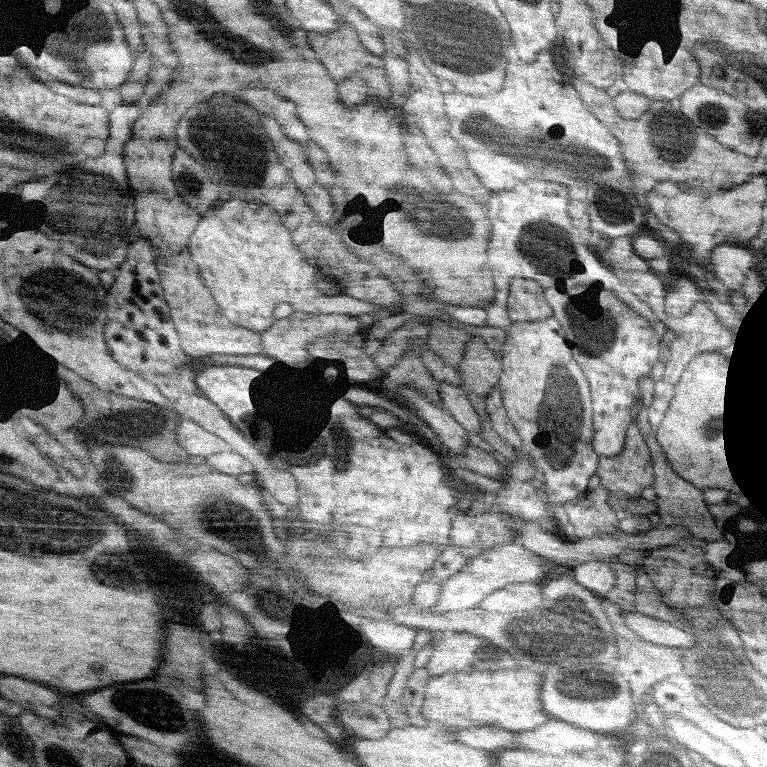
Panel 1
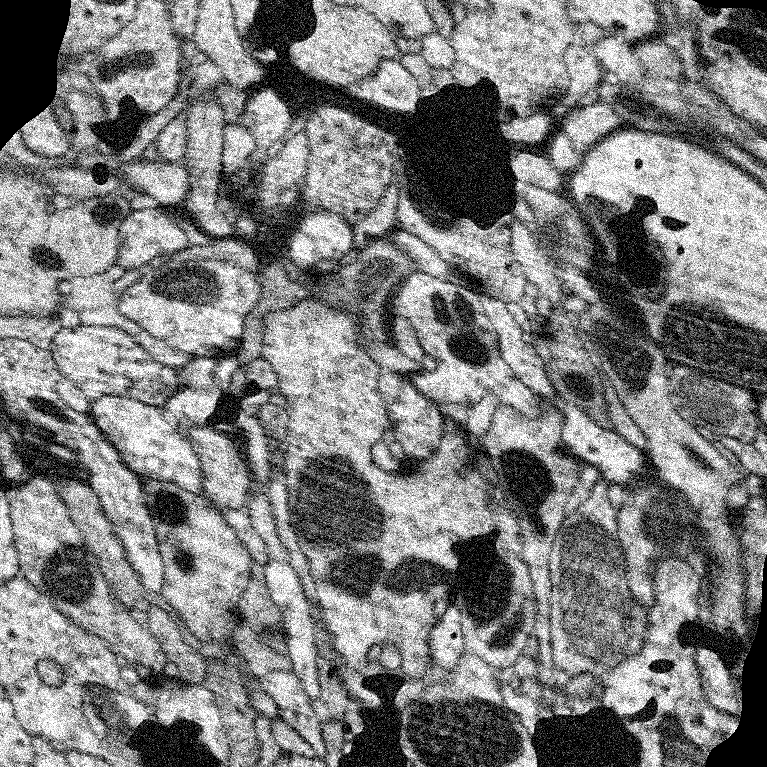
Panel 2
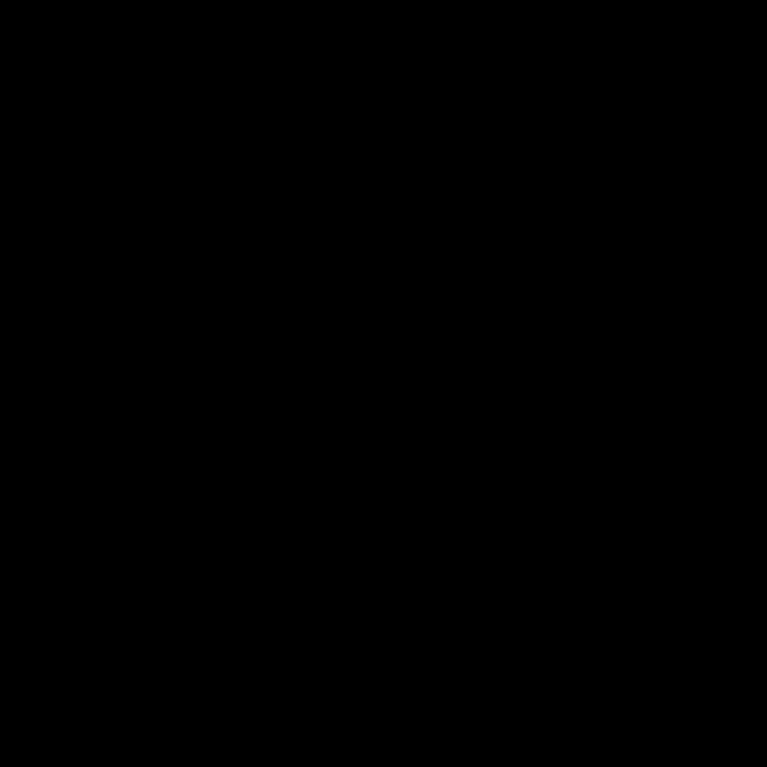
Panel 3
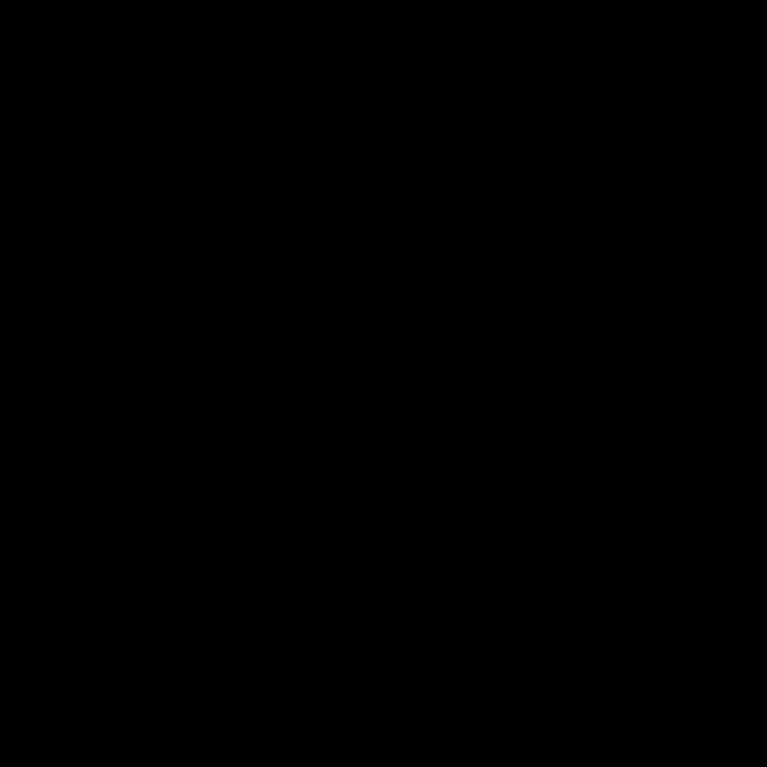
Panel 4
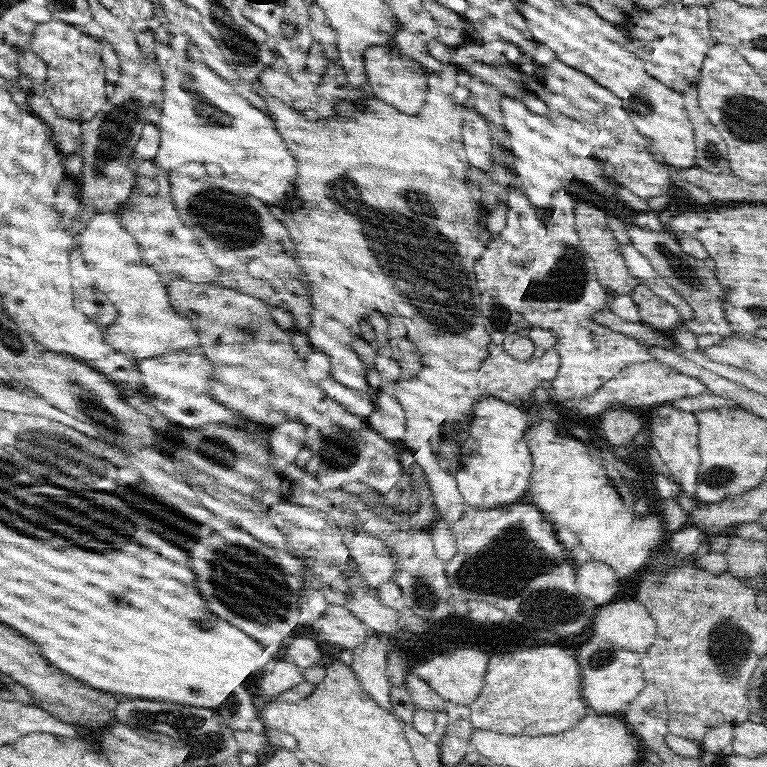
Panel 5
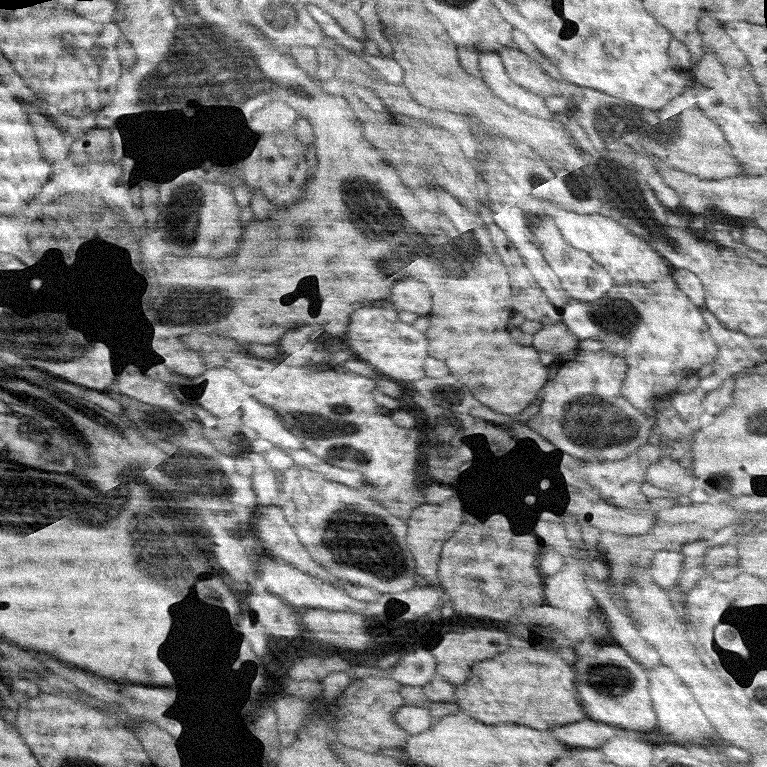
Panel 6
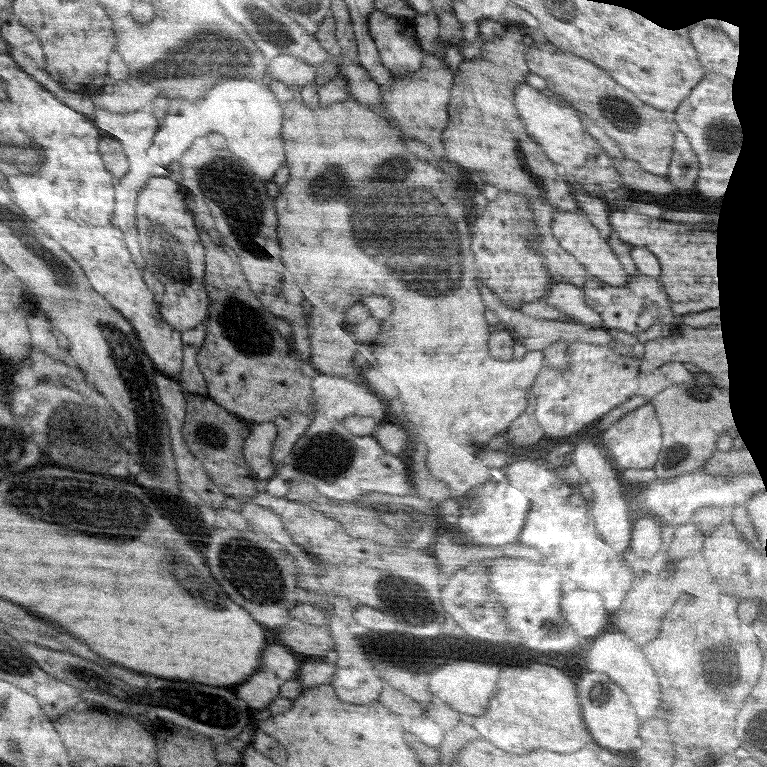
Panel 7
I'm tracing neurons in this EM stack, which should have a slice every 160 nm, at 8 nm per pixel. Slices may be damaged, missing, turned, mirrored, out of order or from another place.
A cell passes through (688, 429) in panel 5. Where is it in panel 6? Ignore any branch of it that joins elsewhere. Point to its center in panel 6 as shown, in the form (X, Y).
(672, 475)

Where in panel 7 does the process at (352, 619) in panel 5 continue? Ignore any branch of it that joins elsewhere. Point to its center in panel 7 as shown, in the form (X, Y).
(299, 637)

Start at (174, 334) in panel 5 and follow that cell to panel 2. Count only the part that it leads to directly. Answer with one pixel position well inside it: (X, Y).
(591, 623)

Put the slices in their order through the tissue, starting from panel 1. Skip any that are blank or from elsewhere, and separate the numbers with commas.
1, 6, 2, 7, 5

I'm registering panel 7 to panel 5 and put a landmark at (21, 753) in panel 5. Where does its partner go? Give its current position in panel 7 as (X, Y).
(79, 730)

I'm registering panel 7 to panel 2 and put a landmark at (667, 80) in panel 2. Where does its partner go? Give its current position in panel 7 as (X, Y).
(190, 736)

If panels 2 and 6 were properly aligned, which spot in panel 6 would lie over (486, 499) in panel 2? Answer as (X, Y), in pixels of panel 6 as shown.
(256, 315)

